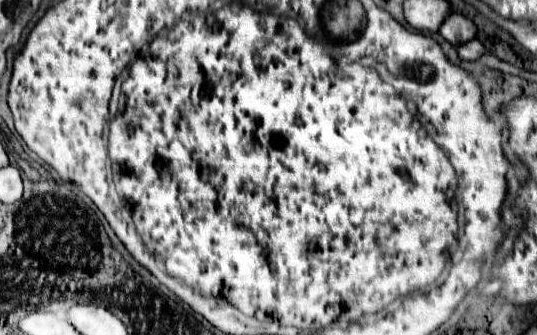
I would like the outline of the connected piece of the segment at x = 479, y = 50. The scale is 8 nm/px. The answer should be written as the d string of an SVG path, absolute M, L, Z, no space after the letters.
M471 39L471 41L467 41L467 43L461 43L461 45L457 45L455 49L457 49L459 59L463 59L463 61L475 61L475 59L479 59L479 57L485 53L483 45L481 45L477 39Z

